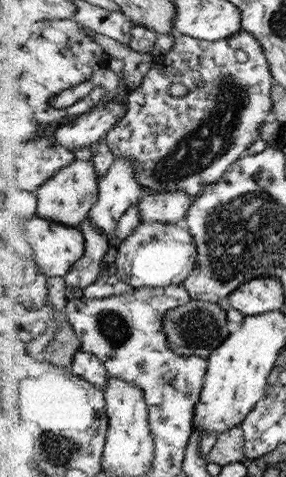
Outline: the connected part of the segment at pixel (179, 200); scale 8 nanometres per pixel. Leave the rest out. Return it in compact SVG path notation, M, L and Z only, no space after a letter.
M182 191L146 194L139 206L143 223L186 224L194 200Z

